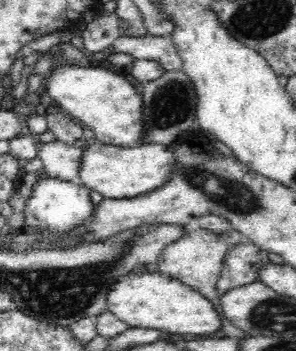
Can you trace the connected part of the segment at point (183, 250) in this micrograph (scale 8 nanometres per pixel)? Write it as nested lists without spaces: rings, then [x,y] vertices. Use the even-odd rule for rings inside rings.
[[[197,225],[191,226],[182,238],[167,244],[161,250],[160,256],[157,258],[158,273],[185,283],[186,286],[190,286],[210,302],[214,302],[214,306],[218,310],[222,310],[221,297],[217,294],[219,290],[217,283],[221,278],[227,250],[230,250],[231,247],[221,238],[221,235],[214,234],[214,232]]]

